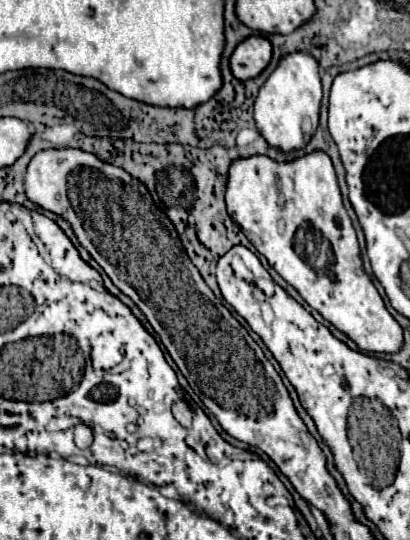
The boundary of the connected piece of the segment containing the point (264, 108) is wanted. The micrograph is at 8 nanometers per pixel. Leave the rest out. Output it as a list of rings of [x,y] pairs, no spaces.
[[[307,53],[285,55],[255,99],[255,127],[259,129],[261,137],[267,141],[269,147],[285,153],[303,149],[319,127],[321,97],[323,93],[317,61]]]

